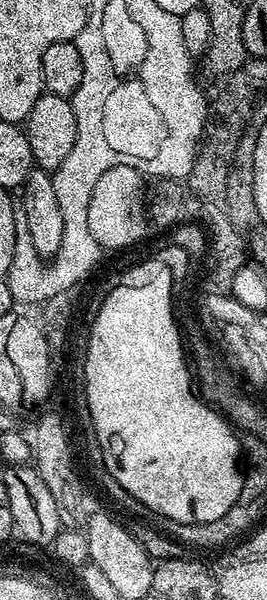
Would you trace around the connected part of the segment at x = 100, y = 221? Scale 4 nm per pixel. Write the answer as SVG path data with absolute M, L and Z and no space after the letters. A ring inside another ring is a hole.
M114 166L97 179L90 197L88 212L89 231L100 248L115 251L118 247L131 247L143 238L149 228L148 210L144 202L131 203L133 195L142 198L146 180L142 172L132 166Z

